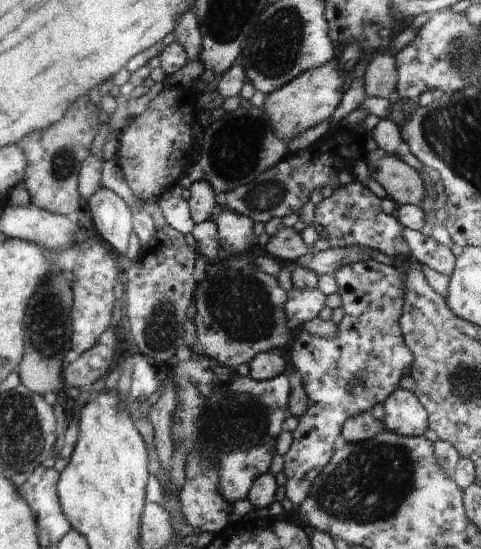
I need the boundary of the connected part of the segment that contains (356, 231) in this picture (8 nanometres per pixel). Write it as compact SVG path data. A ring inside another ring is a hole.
M352 181L344 187L336 187L328 199L316 205L314 229L320 239L328 241L330 249L338 249L340 245L360 245L362 249L380 251L398 259L406 259L406 255L410 255L408 245L402 241L404 227L396 221L394 215L384 215L380 211L380 199L376 199L368 191L368 187L358 181Z

